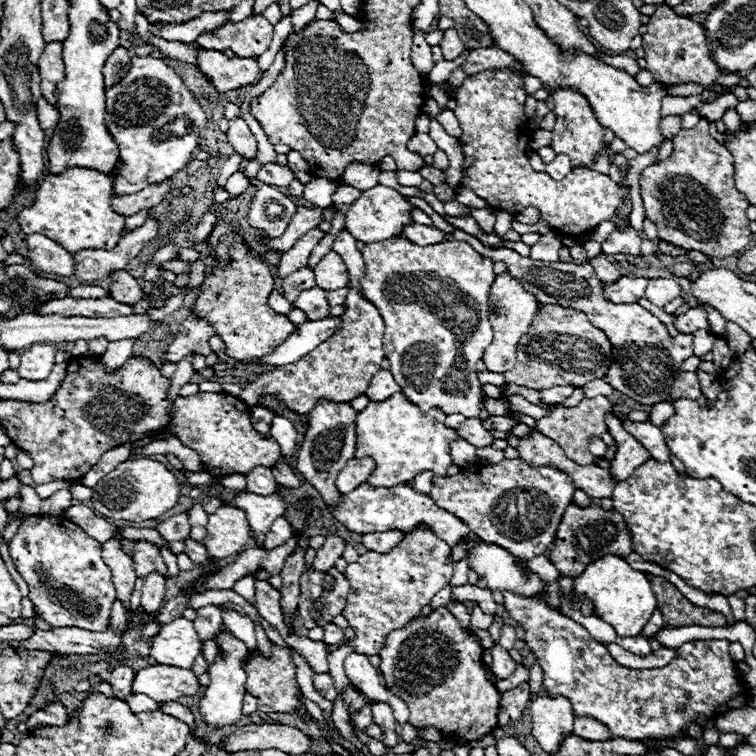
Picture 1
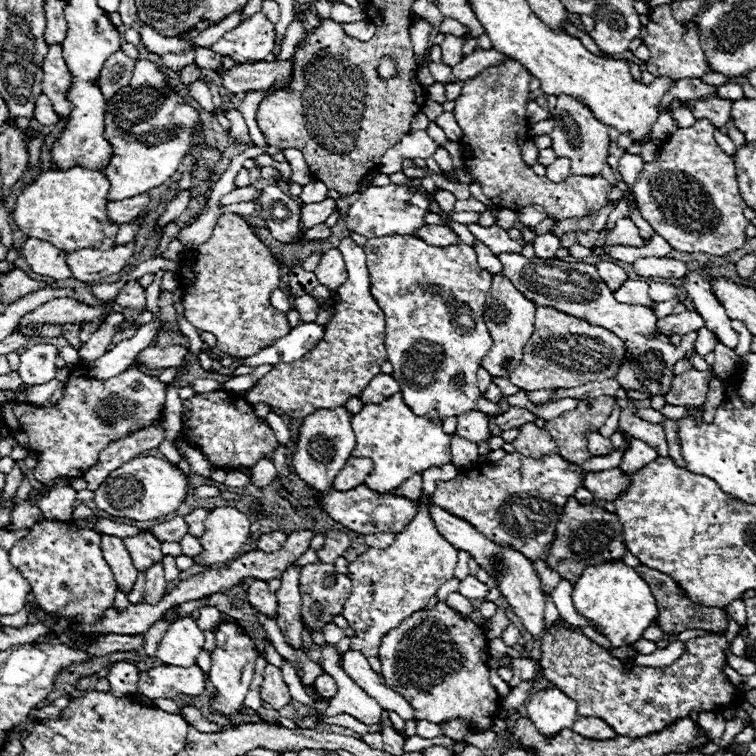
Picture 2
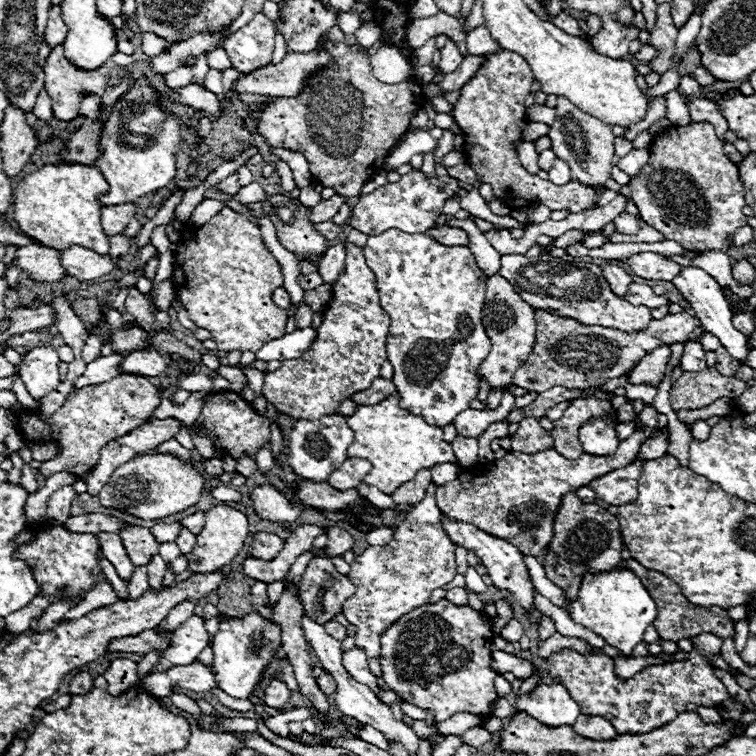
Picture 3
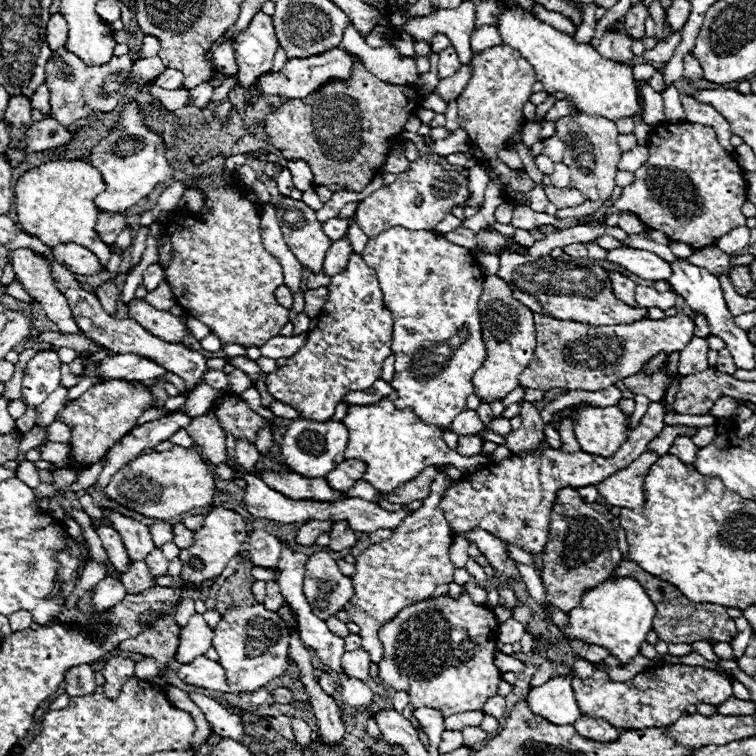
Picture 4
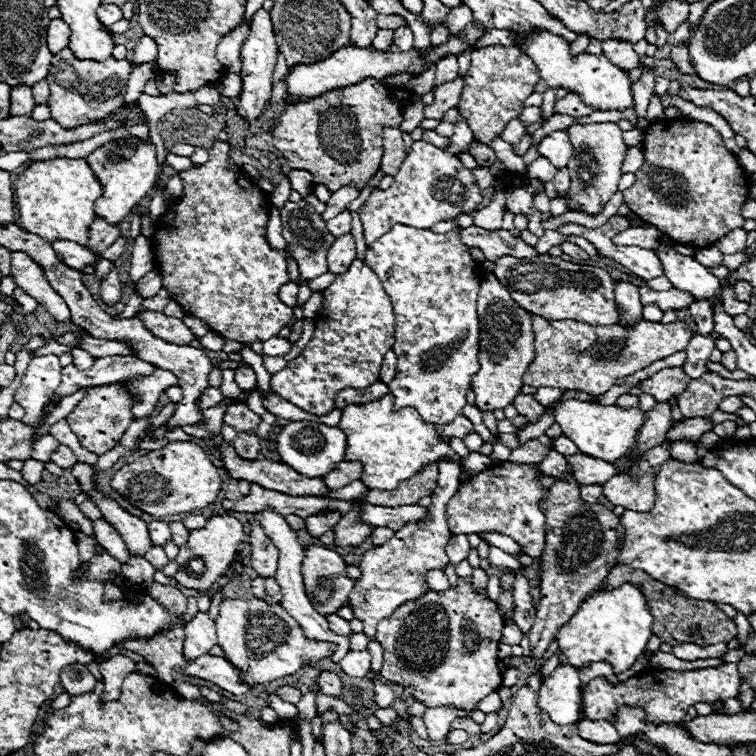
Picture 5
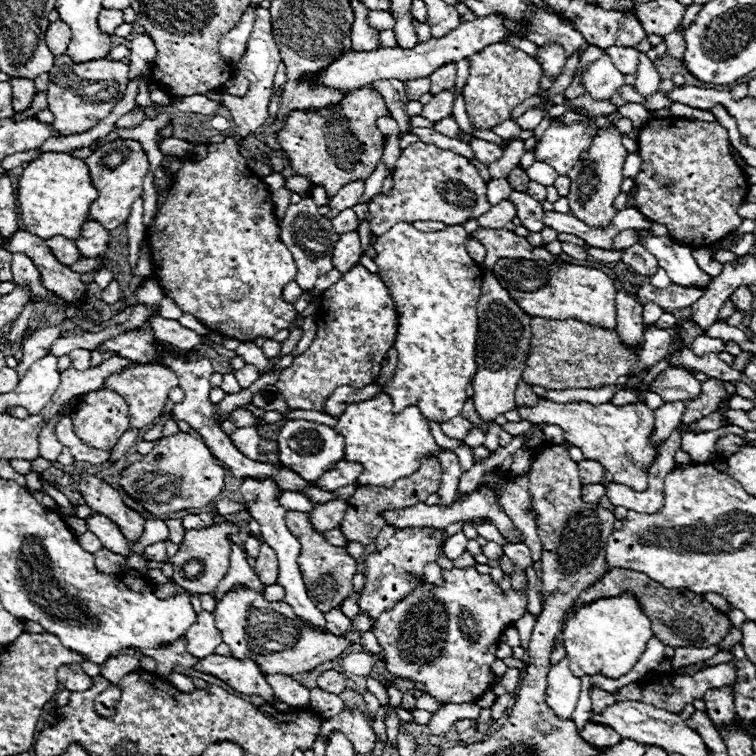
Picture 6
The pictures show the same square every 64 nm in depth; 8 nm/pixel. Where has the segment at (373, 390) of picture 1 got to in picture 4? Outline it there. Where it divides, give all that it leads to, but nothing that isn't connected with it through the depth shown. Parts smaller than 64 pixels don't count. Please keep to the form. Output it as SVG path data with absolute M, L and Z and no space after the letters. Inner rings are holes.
M378 380L378 382L374 382L374 386L370 390L364 390L364 392L348 392L342 398L342 402L346 402L346 404L354 404L354 402L362 402L362 404L366 404L366 402L378 402L378 400L386 398L386 394L390 394L390 392L394 392L394 388L390 386L390 382Z

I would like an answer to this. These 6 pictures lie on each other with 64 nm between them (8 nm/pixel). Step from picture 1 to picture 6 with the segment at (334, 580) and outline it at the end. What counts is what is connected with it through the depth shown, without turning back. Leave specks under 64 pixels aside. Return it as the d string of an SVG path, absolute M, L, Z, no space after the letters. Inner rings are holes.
M286 512L286 524L288 524L288 530L302 544L302 552L300 552L298 562L300 562L300 570L302 570L302 576L304 576L310 598L314 598L314 604L322 612L332 610L334 606L340 606L352 594L352 588L354 588L354 584L352 584L352 576L356 574L354 558L350 558L344 548L328 544L322 534L314 532L312 526L310 526L308 514Z

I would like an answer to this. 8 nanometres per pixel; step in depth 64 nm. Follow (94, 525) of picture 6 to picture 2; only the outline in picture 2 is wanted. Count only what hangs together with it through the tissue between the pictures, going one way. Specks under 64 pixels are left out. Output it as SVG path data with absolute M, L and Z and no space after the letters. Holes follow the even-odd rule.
M102 536L102 556L110 570L114 572L114 580L120 586L124 594L130 594L134 580L136 580L136 568L132 564L132 558L124 546L122 538L116 536Z

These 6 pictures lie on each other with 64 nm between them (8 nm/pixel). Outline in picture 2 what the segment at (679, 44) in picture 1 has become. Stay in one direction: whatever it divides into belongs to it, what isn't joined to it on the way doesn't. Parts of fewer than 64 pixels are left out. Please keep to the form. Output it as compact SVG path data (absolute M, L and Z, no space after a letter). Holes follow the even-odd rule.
M668 4L654 8L646 30L648 30L648 34L644 38L644 44L650 50L650 58L648 58L646 66L648 66L648 72L654 74L656 78L666 76L676 82L682 78L702 78L706 72L710 72L710 64L706 60L702 44L700 44L698 26L692 20L686 20L686 22L674 20Z

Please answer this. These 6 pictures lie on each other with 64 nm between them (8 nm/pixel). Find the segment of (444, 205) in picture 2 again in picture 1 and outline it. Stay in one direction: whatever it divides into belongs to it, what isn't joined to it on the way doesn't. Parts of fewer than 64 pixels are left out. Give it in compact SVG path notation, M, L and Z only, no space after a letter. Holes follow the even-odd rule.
M441 184L439 186L435 186L433 193L443 203L455 199L454 189L447 184Z

